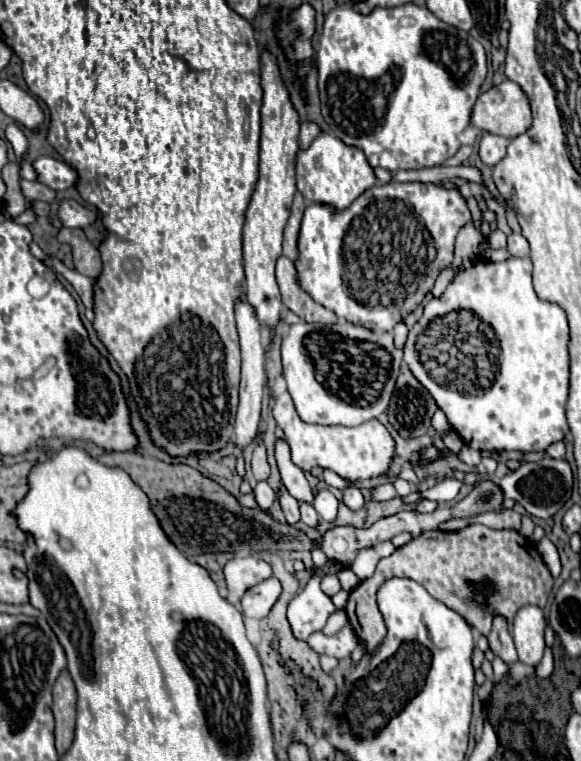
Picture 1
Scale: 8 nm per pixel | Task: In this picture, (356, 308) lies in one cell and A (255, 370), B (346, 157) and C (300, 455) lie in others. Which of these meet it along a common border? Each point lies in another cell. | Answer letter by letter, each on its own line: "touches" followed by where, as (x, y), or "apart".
A: apart
B: touches (345, 207)
C: apart

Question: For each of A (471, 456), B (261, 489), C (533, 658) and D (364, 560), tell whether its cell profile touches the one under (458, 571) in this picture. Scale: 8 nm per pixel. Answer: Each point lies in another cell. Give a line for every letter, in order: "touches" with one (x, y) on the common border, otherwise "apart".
A: apart
B: apart
C: touches (526, 605)
D: touches (377, 563)

